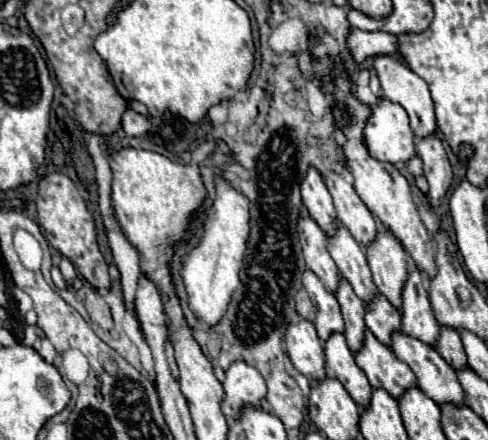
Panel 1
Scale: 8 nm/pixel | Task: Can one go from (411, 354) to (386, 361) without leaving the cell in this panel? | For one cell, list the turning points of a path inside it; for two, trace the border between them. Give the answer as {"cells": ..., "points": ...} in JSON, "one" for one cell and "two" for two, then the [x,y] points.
{"cells":"two","points":[[391,347],[396,358],[408,364],[412,369],[418,381],[418,387]]}

